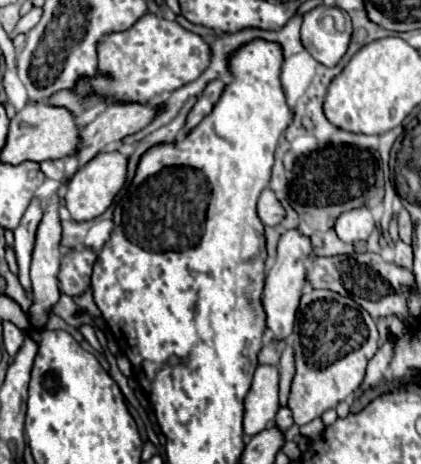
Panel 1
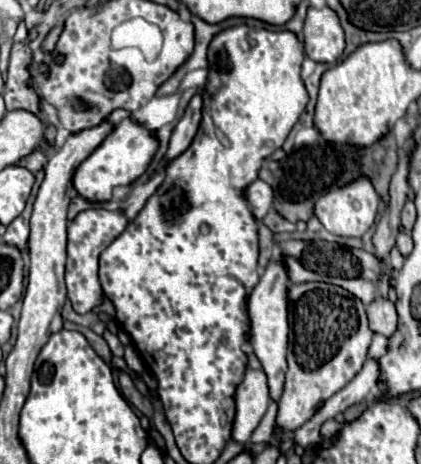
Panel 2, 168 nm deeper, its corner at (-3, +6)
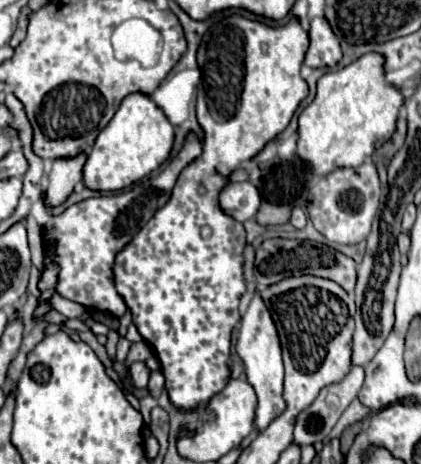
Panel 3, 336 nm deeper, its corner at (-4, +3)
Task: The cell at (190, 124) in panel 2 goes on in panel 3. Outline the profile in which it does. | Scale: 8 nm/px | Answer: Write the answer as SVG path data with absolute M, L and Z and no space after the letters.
M190 131L178 155L150 183L146 181L118 195L110 195L110 197L102 195L102 197L80 201L68 207L62 215L52 217L44 225L44 237L56 239L56 261L60 265L56 291L62 297L74 303L80 303L92 311L106 311L116 317L124 315L126 305L122 297L116 293L114 281L112 281L112 261L116 253L128 241L132 241L132 237L142 229L142 225L152 217L152 213L156 213L156 209L160 209L168 201L180 171L200 155L200 149L202 145L198 135Z

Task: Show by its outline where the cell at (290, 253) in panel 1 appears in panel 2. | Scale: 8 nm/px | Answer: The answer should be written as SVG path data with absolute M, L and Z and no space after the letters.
M277 258L269 262L265 272L259 278L259 284L253 288L251 298L247 298L247 314L251 318L251 330L247 332L247 342L253 346L257 360L261 362L261 370L267 374L269 396L273 402L279 400L283 394L283 380L287 372L287 336L289 336L289 322L287 322L287 270L283 260Z

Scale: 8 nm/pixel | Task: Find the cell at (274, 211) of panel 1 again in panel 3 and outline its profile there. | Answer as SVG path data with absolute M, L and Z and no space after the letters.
M250 181L230 183L220 193L220 207L238 221L254 219L260 209L260 191Z

